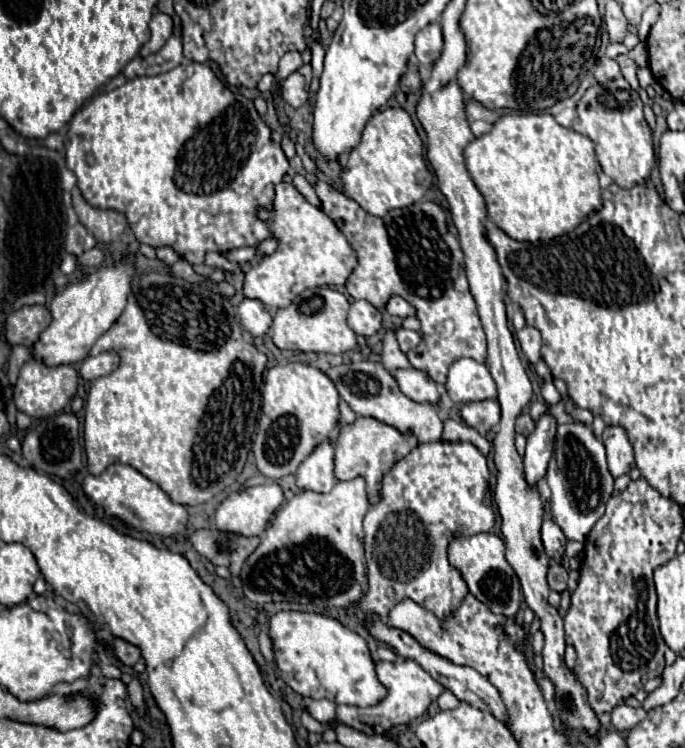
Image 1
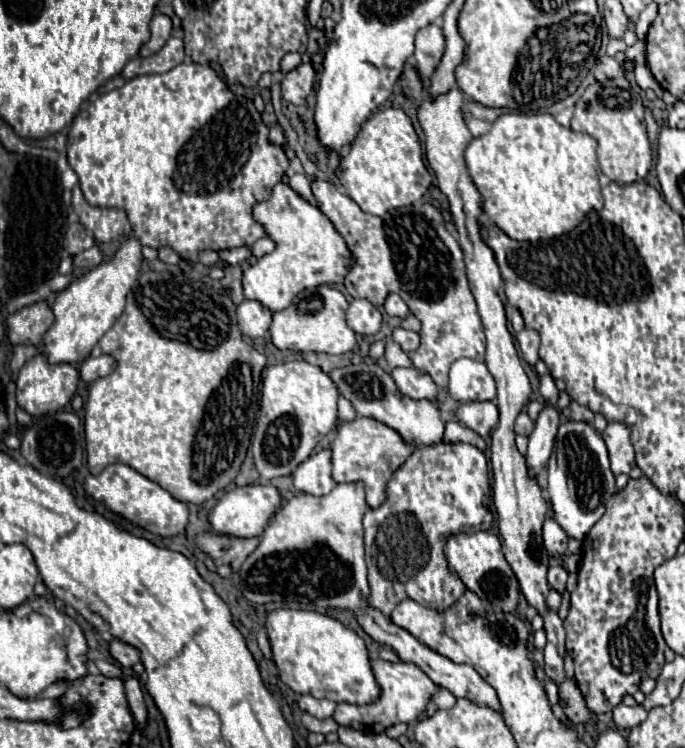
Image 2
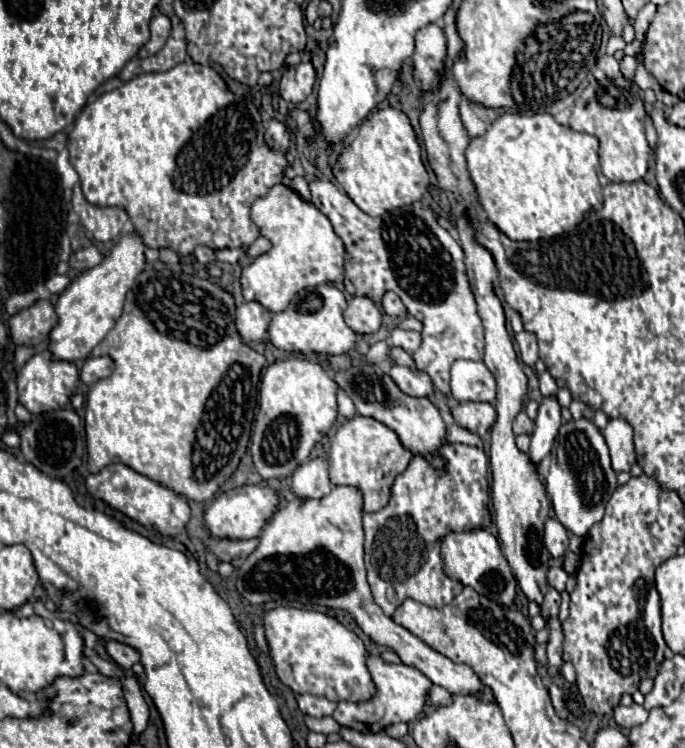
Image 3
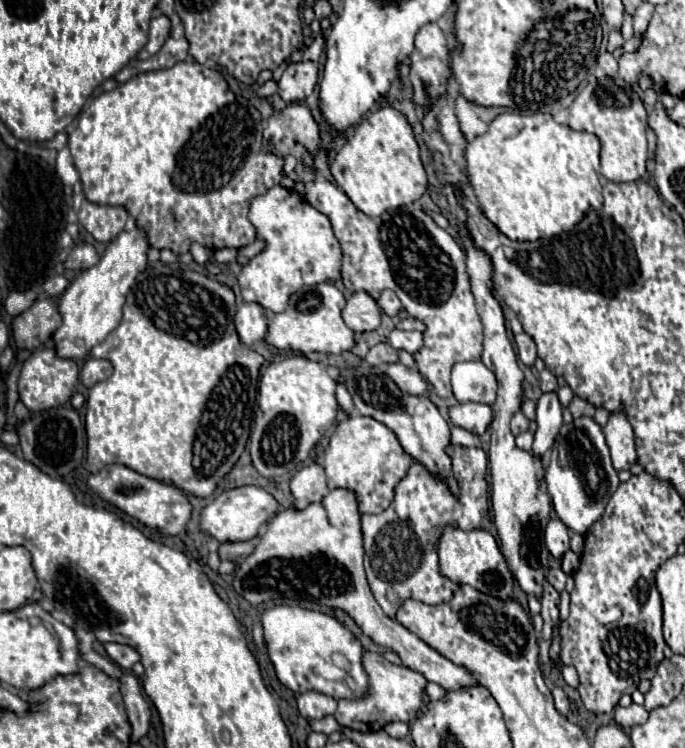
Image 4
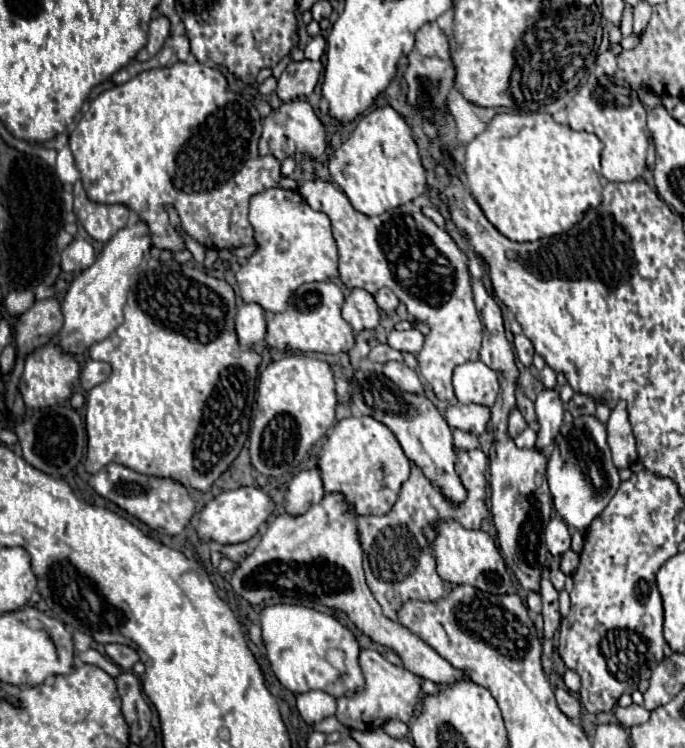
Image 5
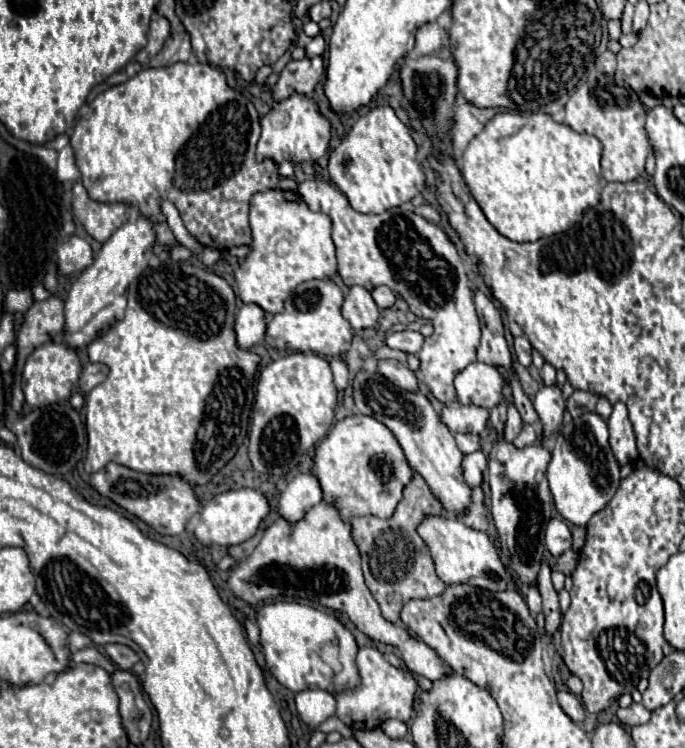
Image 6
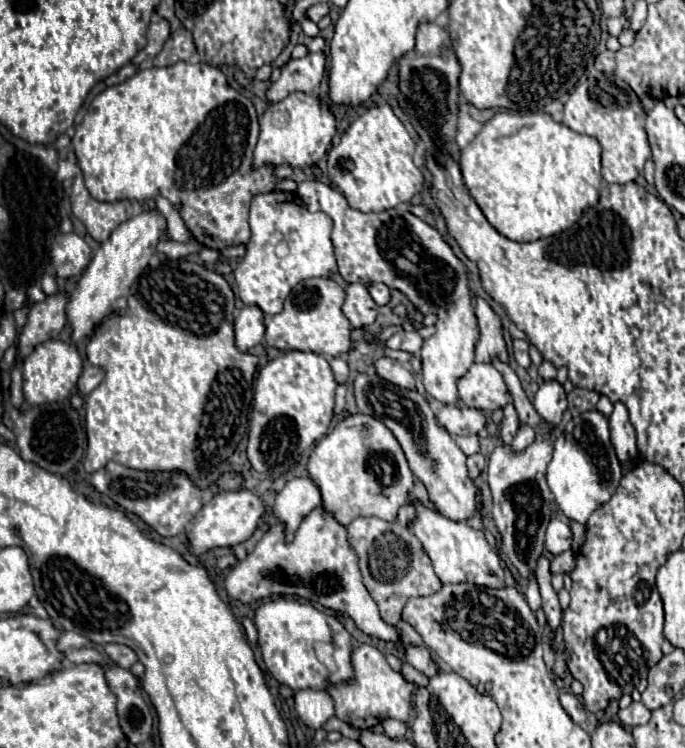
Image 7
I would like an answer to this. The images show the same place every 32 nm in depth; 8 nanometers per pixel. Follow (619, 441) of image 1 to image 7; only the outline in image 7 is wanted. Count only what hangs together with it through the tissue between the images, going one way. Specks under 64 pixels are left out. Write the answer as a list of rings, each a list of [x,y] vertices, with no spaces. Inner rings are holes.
[[[622,402],[614,404],[614,412],[608,418],[610,424],[610,436],[612,436],[612,446],[616,448],[616,456],[620,464],[628,460],[638,458],[638,448],[636,448],[636,432],[634,426],[630,424],[628,418],[628,408]]]

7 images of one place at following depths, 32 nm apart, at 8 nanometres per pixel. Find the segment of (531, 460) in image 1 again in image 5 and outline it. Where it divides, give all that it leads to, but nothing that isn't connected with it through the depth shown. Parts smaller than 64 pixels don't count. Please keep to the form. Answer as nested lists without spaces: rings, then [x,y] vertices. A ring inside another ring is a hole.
[[[542,390],[536,398],[536,414],[538,414],[538,438],[536,438],[536,450],[546,450],[562,426],[562,412],[564,404],[558,396],[558,390]]]

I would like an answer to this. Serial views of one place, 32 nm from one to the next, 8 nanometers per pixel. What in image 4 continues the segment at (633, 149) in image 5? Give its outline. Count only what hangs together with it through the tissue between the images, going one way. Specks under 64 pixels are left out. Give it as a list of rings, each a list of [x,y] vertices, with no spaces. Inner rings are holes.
[[[588,78],[586,88],[570,106],[568,126],[598,136],[604,152],[600,152],[600,172],[612,182],[640,180],[646,172],[648,142],[646,142],[646,110],[642,100],[632,90],[604,88],[596,78]]]

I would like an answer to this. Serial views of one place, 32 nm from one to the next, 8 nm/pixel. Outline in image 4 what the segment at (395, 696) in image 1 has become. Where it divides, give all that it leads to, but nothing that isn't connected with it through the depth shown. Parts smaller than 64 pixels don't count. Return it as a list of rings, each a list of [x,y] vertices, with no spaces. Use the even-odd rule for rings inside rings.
[[[366,652],[364,654],[364,668],[370,678],[370,690],[366,698],[358,700],[338,700],[338,710],[334,718],[340,726],[360,730],[360,732],[376,732],[390,722],[410,722],[422,708],[422,696],[428,680],[406,666],[396,666],[382,658],[380,654]]]

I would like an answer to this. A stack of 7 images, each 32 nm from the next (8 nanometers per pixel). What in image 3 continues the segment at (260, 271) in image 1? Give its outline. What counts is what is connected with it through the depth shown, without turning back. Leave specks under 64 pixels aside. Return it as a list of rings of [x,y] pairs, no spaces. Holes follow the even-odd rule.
[[[276,184],[268,196],[258,198],[252,204],[252,220],[260,226],[262,236],[266,236],[272,242],[272,250],[258,256],[252,264],[248,264],[242,270],[242,292],[246,300],[256,300],[260,302],[264,308],[268,308],[270,312],[282,312],[284,308],[288,308],[292,296],[296,296],[296,292],[300,292],[302,288],[310,288],[316,284],[324,284],[324,282],[342,282],[344,280],[344,244],[342,240],[336,236],[330,220],[310,202],[306,202],[298,192],[294,192],[292,188],[284,186],[284,184]]]

